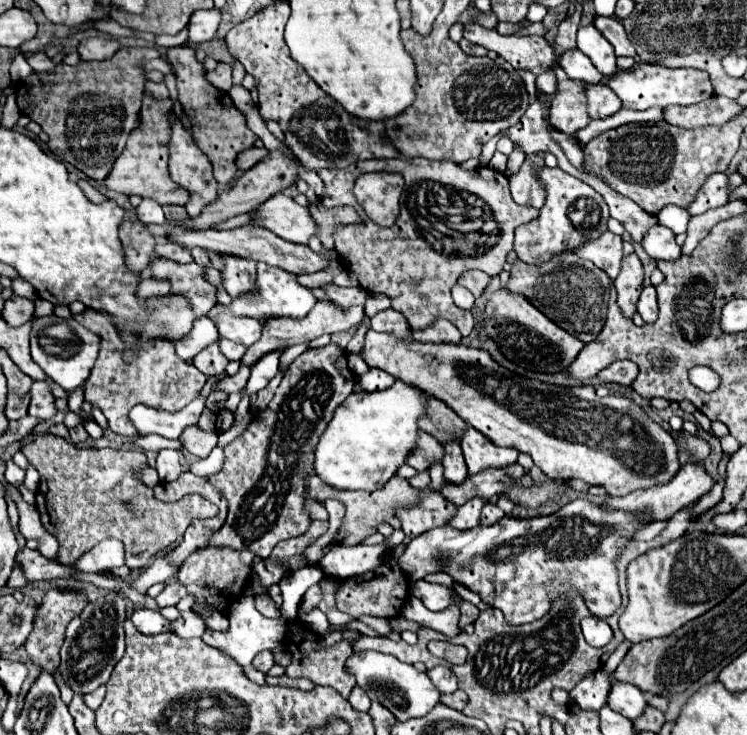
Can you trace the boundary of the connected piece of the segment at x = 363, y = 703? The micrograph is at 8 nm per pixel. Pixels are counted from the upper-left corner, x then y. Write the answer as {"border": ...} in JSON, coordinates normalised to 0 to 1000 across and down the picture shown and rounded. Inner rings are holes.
{"border":[[[475,935],[475,937],[470,940],[470,946],[467,946],[467,956],[470,956],[475,965],[481,965],[481,967],[494,967],[497,951],[491,948],[491,943],[486,943],[486,937]]]}

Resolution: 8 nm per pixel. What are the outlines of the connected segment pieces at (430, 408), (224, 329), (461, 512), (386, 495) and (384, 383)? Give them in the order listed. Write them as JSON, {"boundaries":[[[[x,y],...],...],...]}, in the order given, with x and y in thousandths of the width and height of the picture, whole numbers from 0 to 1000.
{"boundaries":[[[[572,537],[572,567],[561,570],[561,584],[585,595],[588,603],[614,597],[622,586],[625,576],[612,567],[612,562],[593,551],[593,546]]],[[[309,426],[290,429],[290,448],[296,459],[304,459],[315,467],[336,472],[349,459],[349,439],[336,431],[315,431]]],[[[641,676],[625,682],[622,687],[617,687],[612,693],[612,701],[598,714],[604,714],[606,720],[633,720],[633,717],[639,717],[641,714],[641,698],[644,698],[647,687],[649,687],[649,682],[641,679]]],[[[416,646],[414,649],[414,657],[411,657],[411,673],[416,679],[424,679],[424,682],[438,682],[438,679],[451,679],[462,687],[462,703],[459,703],[459,712],[456,712],[456,720],[451,722],[448,733],[454,733],[451,739],[462,741],[462,744],[470,744],[470,741],[483,741],[489,731],[505,725],[505,714],[511,710],[527,710],[527,720],[535,718],[535,709],[529,703],[529,693],[531,687],[537,690],[548,690],[548,687],[556,687],[561,673],[558,668],[537,649],[526,649],[513,665],[505,665],[505,668],[456,668],[456,665],[446,665],[440,663],[438,657],[432,657],[424,646]]],[[[494,502],[494,507],[481,513],[481,521],[489,532],[510,532],[529,521],[529,516],[521,507],[513,507],[513,502]]]]}

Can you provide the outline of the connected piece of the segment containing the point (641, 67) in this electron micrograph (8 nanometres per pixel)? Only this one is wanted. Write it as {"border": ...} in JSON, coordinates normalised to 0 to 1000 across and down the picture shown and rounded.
{"border":[[[855,86],[845,97],[823,97],[810,113],[831,135],[834,146],[863,151],[869,146],[893,146],[893,143],[930,143],[954,129],[949,99],[928,91],[888,91],[880,86]]]}

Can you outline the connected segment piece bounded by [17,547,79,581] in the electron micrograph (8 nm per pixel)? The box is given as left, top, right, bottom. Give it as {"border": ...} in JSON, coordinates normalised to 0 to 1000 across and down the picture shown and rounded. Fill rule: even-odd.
{"border":[[[36,744],[23,755],[23,766],[28,766],[33,785],[39,790],[50,790],[50,788],[103,790],[100,782],[106,780],[106,774],[100,774],[100,769],[84,769],[74,761],[60,761],[52,750],[44,750]]]}

